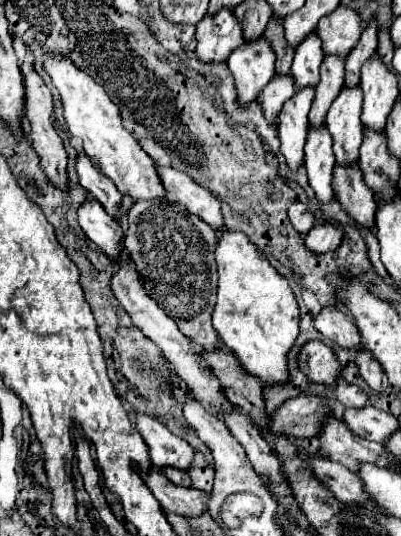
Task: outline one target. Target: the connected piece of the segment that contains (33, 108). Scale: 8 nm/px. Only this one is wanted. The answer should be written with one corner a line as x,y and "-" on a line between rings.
27,53
23,63
21,63
21,73
23,73
23,85
25,85
25,117
29,121
29,137
33,141
35,151
41,157
41,167
43,171
47,171
47,177
53,185
57,185
59,189
67,191
67,153
63,149
63,141
57,135
53,121
51,121
51,113
53,113
53,97
49,87
43,83
43,79
39,77
39,73
33,69
33,55

